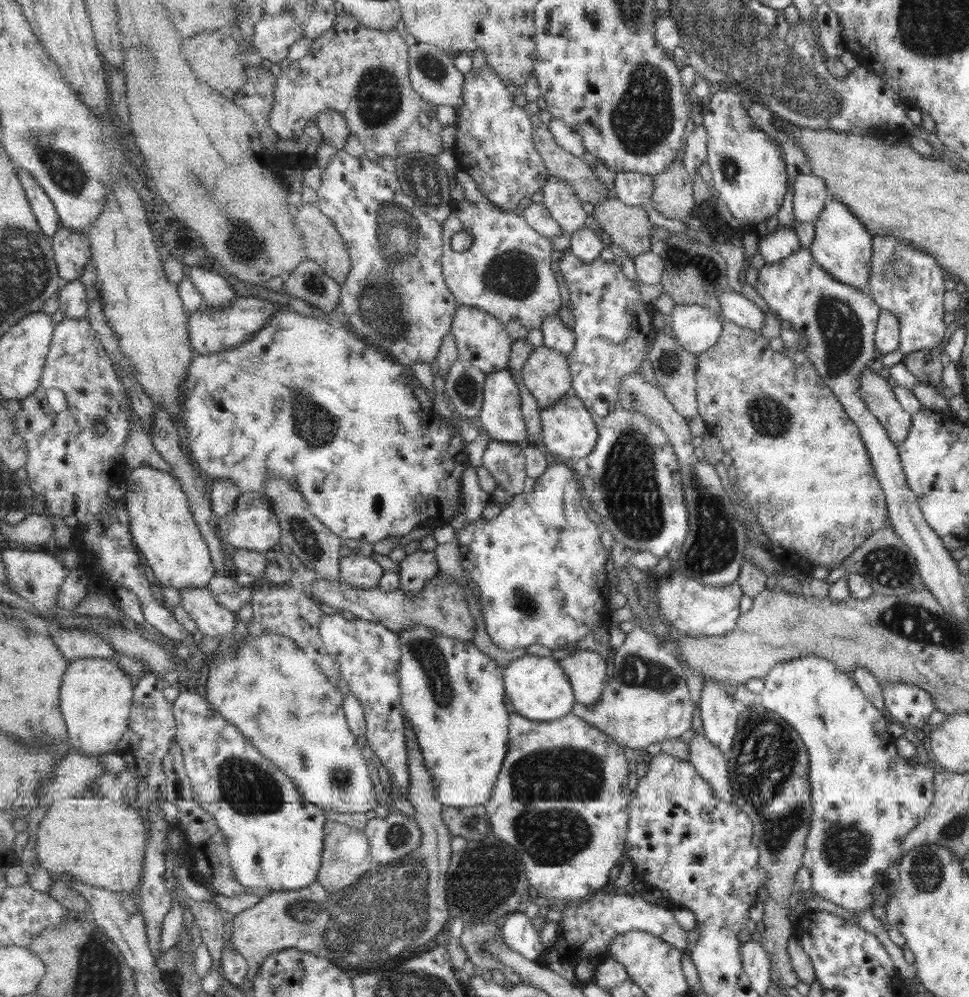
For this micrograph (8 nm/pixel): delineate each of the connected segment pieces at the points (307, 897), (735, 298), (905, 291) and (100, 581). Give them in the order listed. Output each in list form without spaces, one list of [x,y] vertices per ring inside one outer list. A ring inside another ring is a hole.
[[[406,720],[406,735],[410,764],[410,784],[406,798],[415,808],[414,816],[422,828],[421,846],[415,852],[393,863],[379,864],[373,860],[372,868],[357,883],[342,891],[330,893],[317,880],[309,887],[299,890],[273,891],[252,907],[235,914],[231,922],[232,934],[229,943],[247,959],[251,975],[254,976],[259,972],[271,953],[286,948],[296,948],[328,958],[342,968],[349,978],[353,978],[358,972],[363,974],[365,970],[387,966],[387,960],[393,966],[393,958],[397,956],[399,960],[406,960],[427,952],[435,946],[435,940],[439,940],[443,932],[448,932],[452,919],[447,898],[448,868],[454,854],[452,842],[454,834],[443,820],[442,812],[445,806],[437,797],[434,780],[422,755],[418,736],[409,724],[409,720]]]
[[[735,291],[721,292],[719,302],[722,306],[722,318],[725,321],[739,325],[741,328],[751,329],[756,333],[760,332],[760,328],[764,325],[765,314],[753,302]]]
[[[873,236],[869,261],[867,294],[883,311],[897,318],[899,326],[899,350],[902,354],[921,349],[935,349],[943,340],[942,297],[945,272],[931,255],[913,248],[891,236]]]
[[[65,317],[56,325],[54,342],[47,357],[42,383],[33,395],[21,400],[20,406],[21,408],[13,414],[13,418],[19,434],[27,442],[28,461],[25,469],[30,488],[34,494],[44,496],[46,508],[50,514],[58,517],[75,516],[78,523],[83,526],[82,543],[75,548],[82,560],[79,568],[87,573],[87,578],[98,588],[103,588],[107,595],[113,594],[117,587],[126,588],[135,593],[146,622],[167,639],[177,643],[183,642],[185,638],[189,638],[189,635],[197,635],[185,630],[183,624],[179,624],[167,607],[164,607],[163,603],[157,601],[153,596],[151,592],[153,576],[143,561],[143,555],[135,546],[133,532],[130,529],[129,513],[127,510],[117,512],[115,499],[107,495],[107,486],[123,478],[123,472],[128,467],[125,452],[127,440],[131,440],[132,420],[130,418],[135,412],[129,392],[126,391],[126,385],[122,383],[117,369],[114,368],[114,363],[103,348],[99,334],[93,330],[93,326],[85,317],[80,319]],[[49,388],[60,389],[65,394],[67,410],[55,412],[49,407],[45,395],[45,390]],[[97,425],[105,425],[106,432],[98,432]]]

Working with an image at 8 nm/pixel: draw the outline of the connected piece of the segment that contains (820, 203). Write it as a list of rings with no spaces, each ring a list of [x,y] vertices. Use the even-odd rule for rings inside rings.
[[[809,173],[797,174],[792,187],[794,221],[812,224],[830,197],[823,180]]]

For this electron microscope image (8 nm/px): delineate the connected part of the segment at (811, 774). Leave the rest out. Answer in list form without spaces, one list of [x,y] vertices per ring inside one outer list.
[[[794,656],[791,660],[779,660],[769,673],[763,678],[763,689],[759,694],[757,701],[760,706],[775,713],[789,727],[791,727],[797,736],[802,740],[806,753],[808,754],[808,782],[809,796],[812,806],[808,833],[804,842],[804,851],[802,854],[802,866],[809,871],[810,888],[816,894],[829,900],[833,904],[845,908],[851,912],[860,912],[864,908],[870,908],[872,903],[872,888],[876,884],[880,874],[884,873],[887,866],[898,862],[900,858],[900,842],[901,839],[911,832],[912,828],[927,814],[929,805],[933,796],[933,776],[934,771],[929,767],[928,763],[919,763],[910,765],[908,759],[899,757],[895,751],[894,737],[888,731],[886,723],[889,718],[884,712],[875,709],[863,696],[861,690],[855,685],[855,682],[847,674],[835,669],[829,660],[819,659],[818,657],[797,657]]]

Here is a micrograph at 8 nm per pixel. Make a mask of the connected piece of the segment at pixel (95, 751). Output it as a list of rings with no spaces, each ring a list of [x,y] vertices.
[[[90,657],[70,661],[63,678],[61,699],[73,749],[93,757],[116,752],[118,744],[129,730],[134,690],[131,678],[119,668],[115,659]]]

